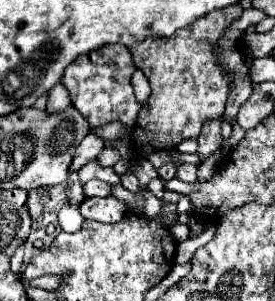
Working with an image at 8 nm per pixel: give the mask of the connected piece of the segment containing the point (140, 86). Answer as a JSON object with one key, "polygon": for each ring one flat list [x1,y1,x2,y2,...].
{"polygon":[[136,70,131,78,131,84,135,93,135,97,140,104,144,104,150,96,151,88,147,78,140,70]]}

